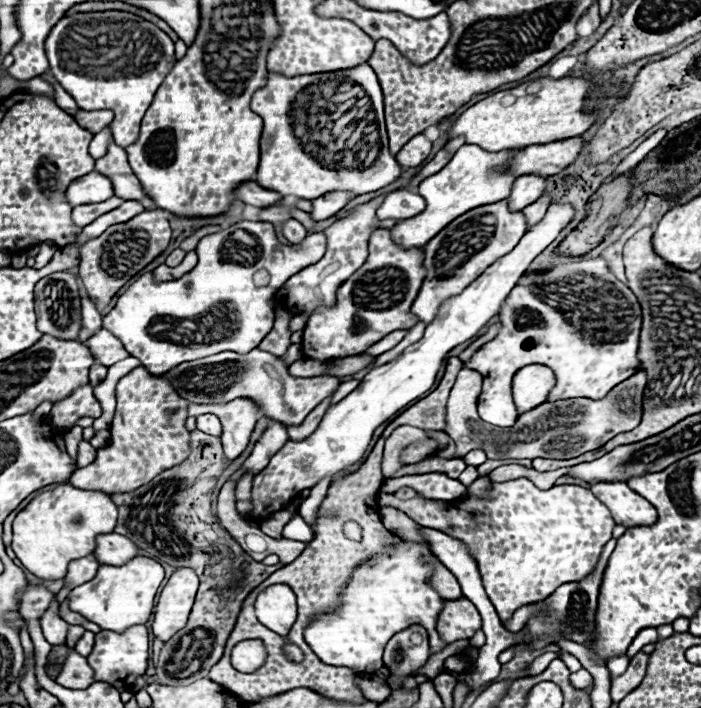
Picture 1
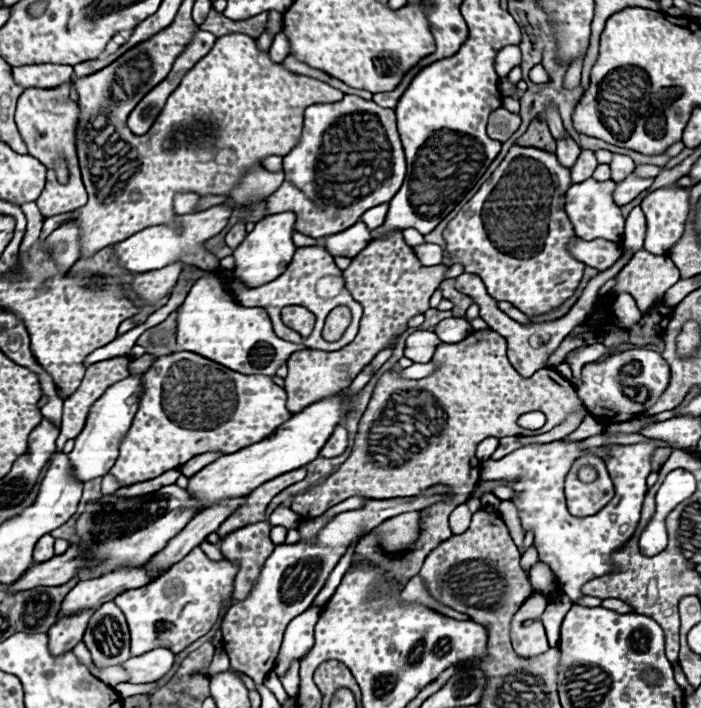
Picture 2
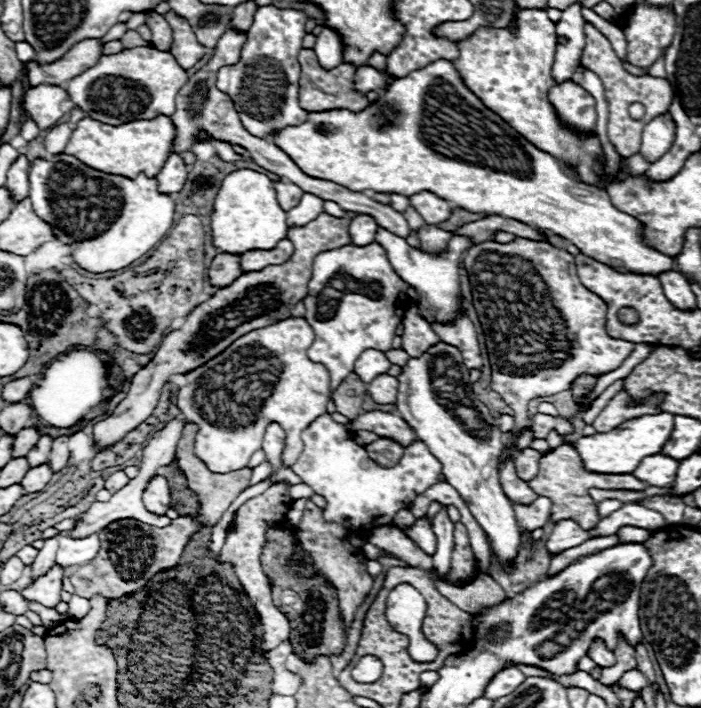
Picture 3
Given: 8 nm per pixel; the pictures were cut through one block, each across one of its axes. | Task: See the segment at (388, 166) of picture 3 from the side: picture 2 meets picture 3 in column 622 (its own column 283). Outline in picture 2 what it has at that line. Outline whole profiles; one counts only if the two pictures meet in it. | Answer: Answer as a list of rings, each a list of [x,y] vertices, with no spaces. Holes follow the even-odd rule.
[[[282,212],[274,216],[266,216],[260,222],[256,222],[254,230],[244,238],[244,242],[234,250],[234,278],[242,280],[248,288],[256,288],[258,284],[266,284],[270,280],[276,280],[284,270],[286,264],[290,264],[294,256],[294,244],[292,244],[292,234],[294,234],[294,214],[292,212]]]

